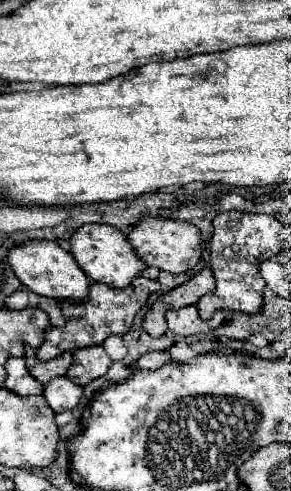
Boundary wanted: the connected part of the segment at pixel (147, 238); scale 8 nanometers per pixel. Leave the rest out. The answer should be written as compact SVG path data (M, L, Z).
M143 217L129 233L127 233L127 241L131 243L133 251L137 253L137 257L147 263L147 265L155 265L163 271L169 273L183 273L193 269L193 265L199 261L201 257L201 233L193 223L181 221L181 219L159 219L159 217Z

